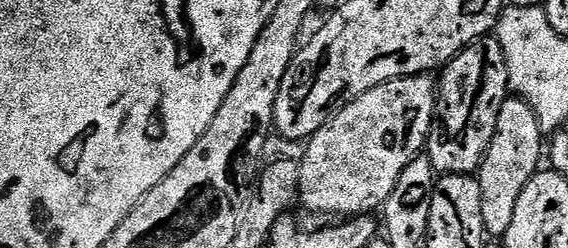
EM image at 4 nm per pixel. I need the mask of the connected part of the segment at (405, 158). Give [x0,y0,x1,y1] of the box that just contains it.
[299,74,437,217]

